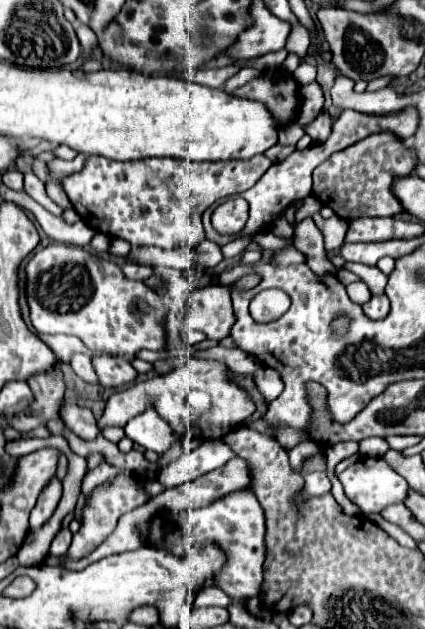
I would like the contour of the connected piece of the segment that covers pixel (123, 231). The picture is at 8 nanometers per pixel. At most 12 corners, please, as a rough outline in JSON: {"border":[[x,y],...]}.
{"border":[[265,155],[213,163],[87,157],[63,179],[93,231],[193,247],[203,211]]}

